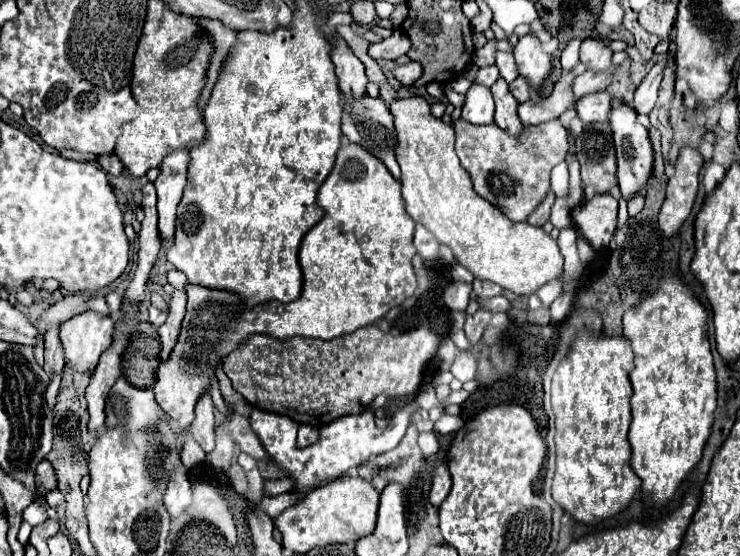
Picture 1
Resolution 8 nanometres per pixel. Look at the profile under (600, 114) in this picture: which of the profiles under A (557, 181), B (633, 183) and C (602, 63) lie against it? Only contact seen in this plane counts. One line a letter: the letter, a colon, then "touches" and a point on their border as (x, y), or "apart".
A: apart
B: touches (608, 111)
C: apart

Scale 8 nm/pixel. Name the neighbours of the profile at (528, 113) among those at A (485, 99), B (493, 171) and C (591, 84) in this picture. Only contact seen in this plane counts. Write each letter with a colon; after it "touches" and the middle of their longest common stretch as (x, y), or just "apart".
A: apart
B: touches (541, 123)
C: touches (571, 92)

